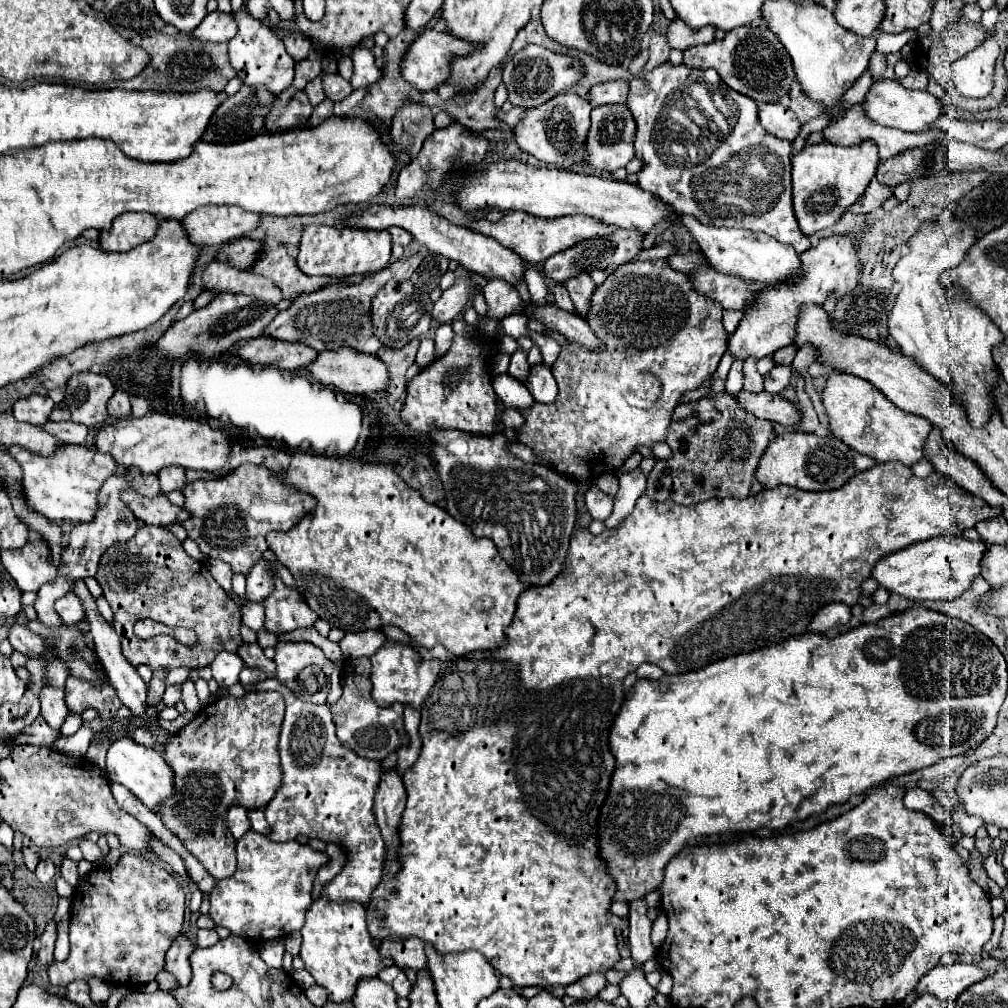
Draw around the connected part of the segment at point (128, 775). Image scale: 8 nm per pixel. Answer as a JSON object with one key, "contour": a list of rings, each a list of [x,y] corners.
{"contour":[[[130,737],[114,741],[106,755],[106,775],[110,781],[124,785],[130,789],[150,811],[156,813],[156,807],[162,805],[174,793],[174,773],[172,767],[162,759],[158,751],[152,747],[144,747],[134,743]]]}

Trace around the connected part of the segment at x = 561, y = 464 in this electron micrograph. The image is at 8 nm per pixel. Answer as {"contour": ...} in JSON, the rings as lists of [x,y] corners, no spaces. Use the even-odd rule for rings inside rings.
{"contour":[[[658,259],[658,261],[638,261],[638,263],[624,263],[624,265],[620,265],[612,275],[608,275],[608,279],[600,287],[596,287],[596,291],[592,295],[592,309],[590,309],[586,321],[588,321],[588,325],[592,325],[592,331],[604,341],[604,345],[606,345],[604,353],[584,353],[584,349],[576,349],[576,345],[572,345],[572,343],[568,347],[562,347],[562,353],[560,353],[560,357],[556,359],[556,363],[552,367],[554,379],[556,379],[558,389],[560,389],[558,399],[552,405],[536,403],[536,405],[532,405],[532,409],[520,411],[524,415],[524,419],[526,419],[526,423],[520,429],[516,429],[518,437],[542,459],[544,465],[550,463],[558,473],[570,475],[572,481],[580,481],[580,483],[588,481],[588,479],[594,479],[594,477],[598,477],[602,473],[614,473],[616,471],[614,467],[620,467],[622,461],[638,445],[652,447],[654,441],[666,441],[664,433],[666,433],[668,421],[672,417],[672,409],[678,405],[678,401],[680,401],[684,391],[698,389],[708,379],[712,379],[712,375],[716,373],[718,361],[722,359],[722,355],[726,351],[726,341],[728,341],[728,333],[722,327],[722,309],[720,309],[720,305],[716,305],[712,301],[706,301],[706,297],[698,297],[698,293],[692,289],[690,279],[684,273],[670,269],[670,265],[664,259]]]}

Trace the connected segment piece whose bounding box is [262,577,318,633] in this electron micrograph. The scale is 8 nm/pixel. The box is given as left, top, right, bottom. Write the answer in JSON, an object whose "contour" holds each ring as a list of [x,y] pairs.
{"contour":[[[278,577],[274,579],[274,591],[262,603],[266,609],[266,629],[272,633],[286,633],[314,625],[318,617],[312,613],[302,595],[286,587]]]}

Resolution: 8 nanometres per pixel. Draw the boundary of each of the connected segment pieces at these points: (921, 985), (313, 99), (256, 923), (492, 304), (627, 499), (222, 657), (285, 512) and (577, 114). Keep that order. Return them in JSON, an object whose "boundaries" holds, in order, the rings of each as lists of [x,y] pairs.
{"boundaries":[[[[954,963],[954,965],[936,965],[932,971],[928,971],[916,985],[916,991],[932,993],[940,999],[954,1001],[960,997],[964,989],[970,985],[982,981],[988,977],[990,971],[982,969],[976,963]]],[[[316,77],[314,81],[310,81],[310,85],[304,87],[304,93],[308,95],[310,103],[312,105],[318,105],[322,99],[324,99],[324,91],[322,91],[322,79]]],[[[248,831],[244,837],[236,841],[236,857],[238,857],[236,873],[230,879],[218,881],[210,893],[210,917],[214,919],[214,923],[230,929],[232,935],[240,935],[256,945],[270,939],[284,939],[288,933],[300,931],[304,925],[308,905],[312,903],[310,893],[316,871],[320,869],[320,865],[328,861],[326,853],[318,853],[310,845],[300,845],[296,841],[274,843],[260,833]]],[[[496,279],[496,281],[488,281],[482,289],[484,299],[486,299],[486,307],[488,319],[496,319],[502,321],[506,315],[514,313],[521,306],[521,298],[515,287],[510,287],[508,283],[504,285],[504,281]]],[[[634,469],[630,473],[620,475],[620,491],[616,493],[614,499],[614,511],[604,521],[608,529],[616,527],[634,509],[634,503],[644,493],[644,489],[646,489],[646,473],[642,469]]],[[[220,651],[210,667],[212,667],[214,679],[224,689],[224,687],[230,687],[230,685],[238,683],[238,675],[240,675],[240,671],[244,667],[244,661],[240,661],[240,657],[236,653]]],[[[240,465],[226,477],[188,483],[182,493],[186,495],[186,509],[192,515],[182,523],[188,537],[198,543],[206,557],[222,559],[234,573],[244,575],[268,551],[266,535],[270,531],[290,531],[316,507],[312,495],[286,485],[282,475],[264,465]]],[[[560,93],[544,105],[528,109],[522,119],[514,125],[514,137],[526,153],[540,161],[556,163],[564,169],[584,163],[584,137],[590,125],[590,103],[574,93]]]]}

